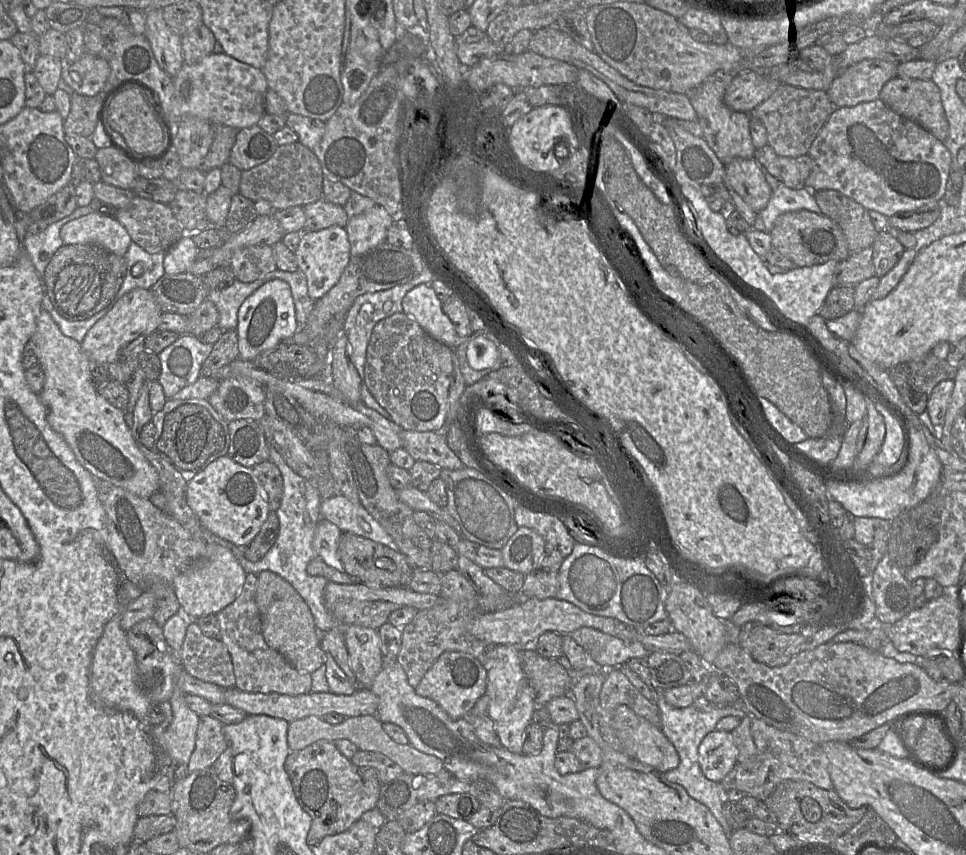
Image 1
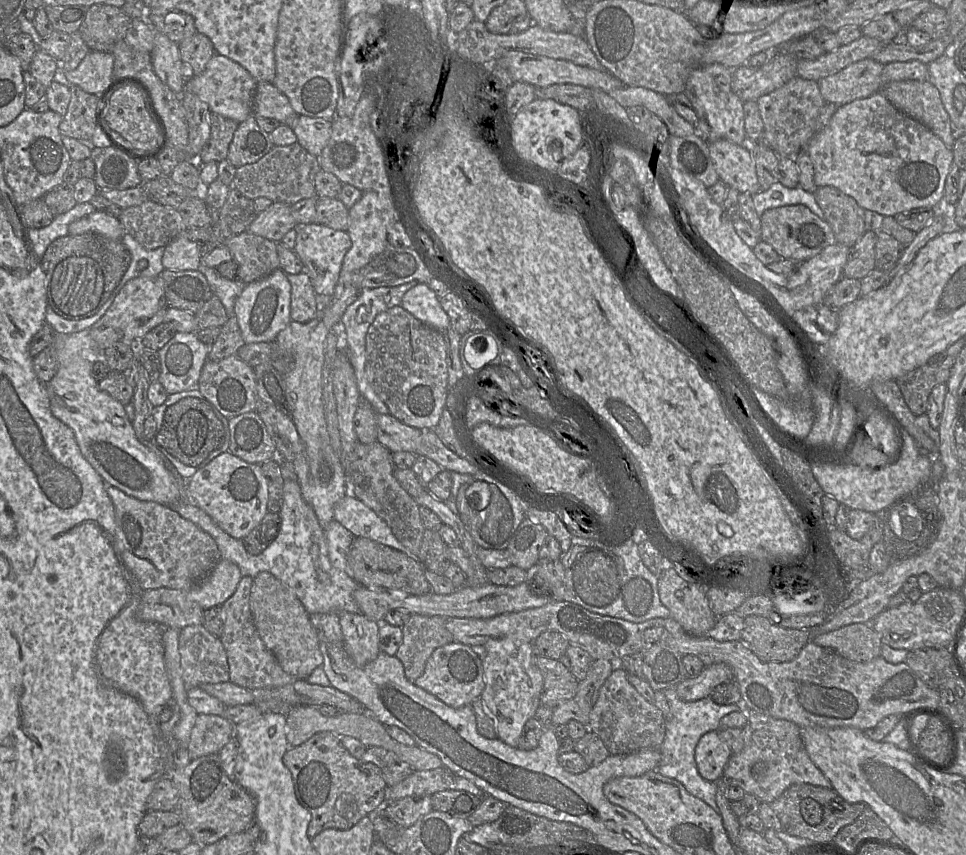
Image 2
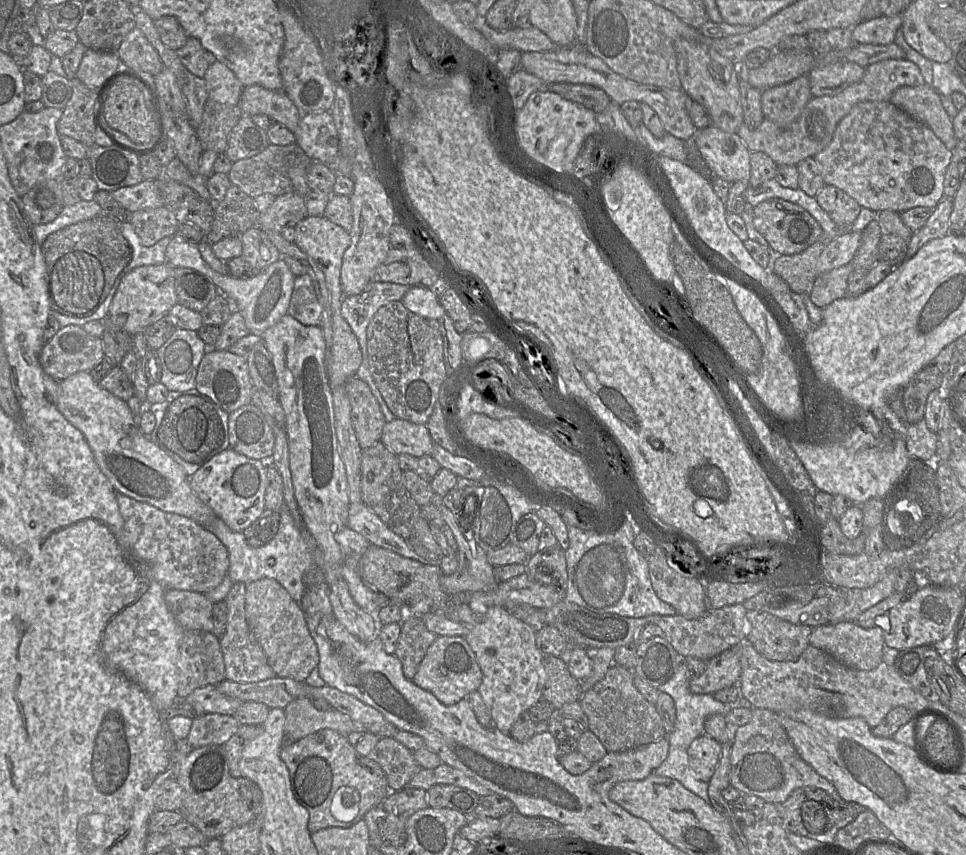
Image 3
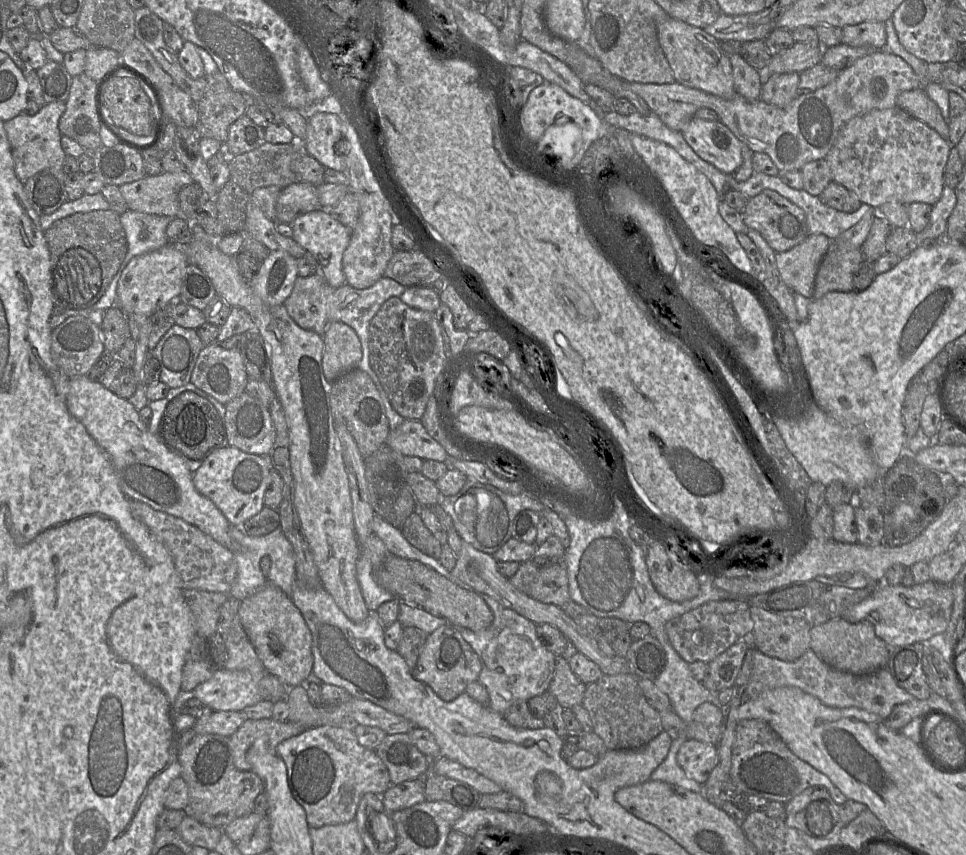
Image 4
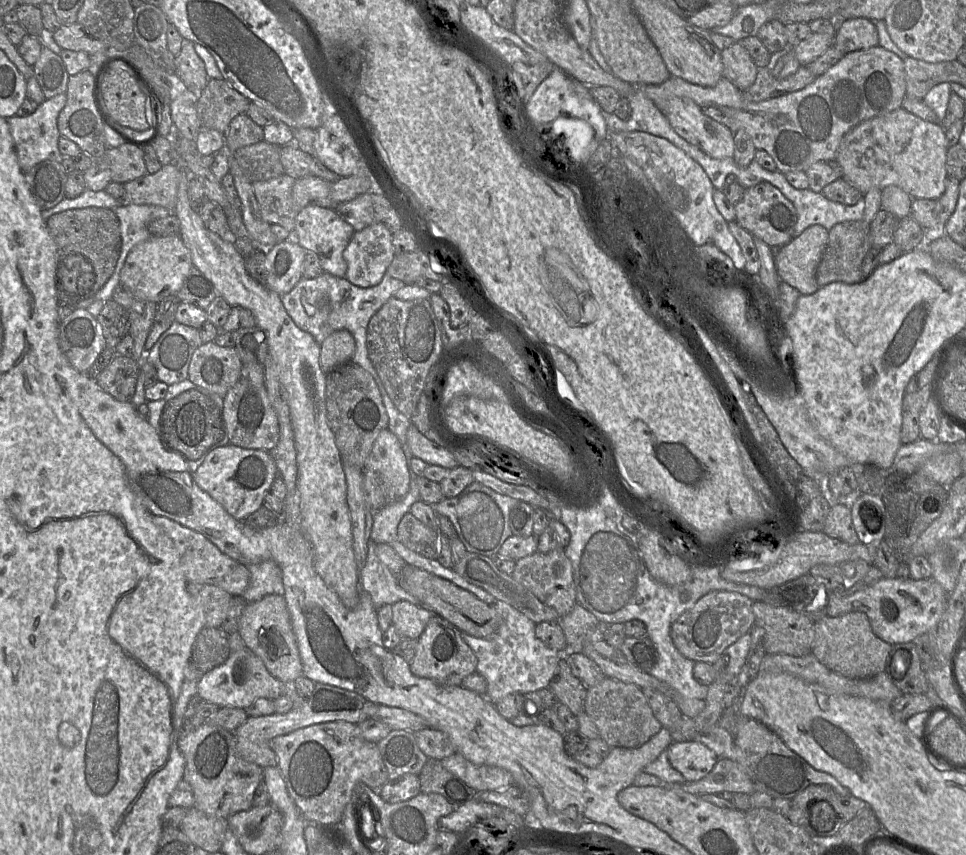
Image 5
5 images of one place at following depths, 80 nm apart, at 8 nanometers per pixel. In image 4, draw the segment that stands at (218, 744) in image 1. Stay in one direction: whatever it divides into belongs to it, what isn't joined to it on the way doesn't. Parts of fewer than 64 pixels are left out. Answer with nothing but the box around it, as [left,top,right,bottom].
[195,711,246,737]

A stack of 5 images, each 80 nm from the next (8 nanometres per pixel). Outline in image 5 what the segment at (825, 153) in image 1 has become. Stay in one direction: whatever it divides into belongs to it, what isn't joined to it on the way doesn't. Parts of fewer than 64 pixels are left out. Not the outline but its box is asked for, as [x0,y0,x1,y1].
[835,108,948,200]

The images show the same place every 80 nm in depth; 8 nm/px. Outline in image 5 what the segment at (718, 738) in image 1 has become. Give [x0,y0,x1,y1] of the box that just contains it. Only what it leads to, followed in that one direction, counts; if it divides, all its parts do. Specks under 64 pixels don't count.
[667,741,718,782]

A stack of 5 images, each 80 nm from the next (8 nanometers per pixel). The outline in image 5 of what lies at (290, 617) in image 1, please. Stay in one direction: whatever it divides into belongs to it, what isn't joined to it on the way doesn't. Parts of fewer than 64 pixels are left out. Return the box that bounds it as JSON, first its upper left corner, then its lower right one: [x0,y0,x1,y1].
[238,594,303,683]

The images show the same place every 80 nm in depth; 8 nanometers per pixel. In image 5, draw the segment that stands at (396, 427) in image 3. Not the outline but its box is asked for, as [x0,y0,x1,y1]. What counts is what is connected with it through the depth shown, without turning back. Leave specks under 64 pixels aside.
[407,424,458,469]

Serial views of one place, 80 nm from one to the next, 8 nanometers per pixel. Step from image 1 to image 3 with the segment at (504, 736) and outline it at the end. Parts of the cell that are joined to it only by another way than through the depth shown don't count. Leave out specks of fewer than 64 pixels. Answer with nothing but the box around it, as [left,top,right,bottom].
[464,606,547,734]

